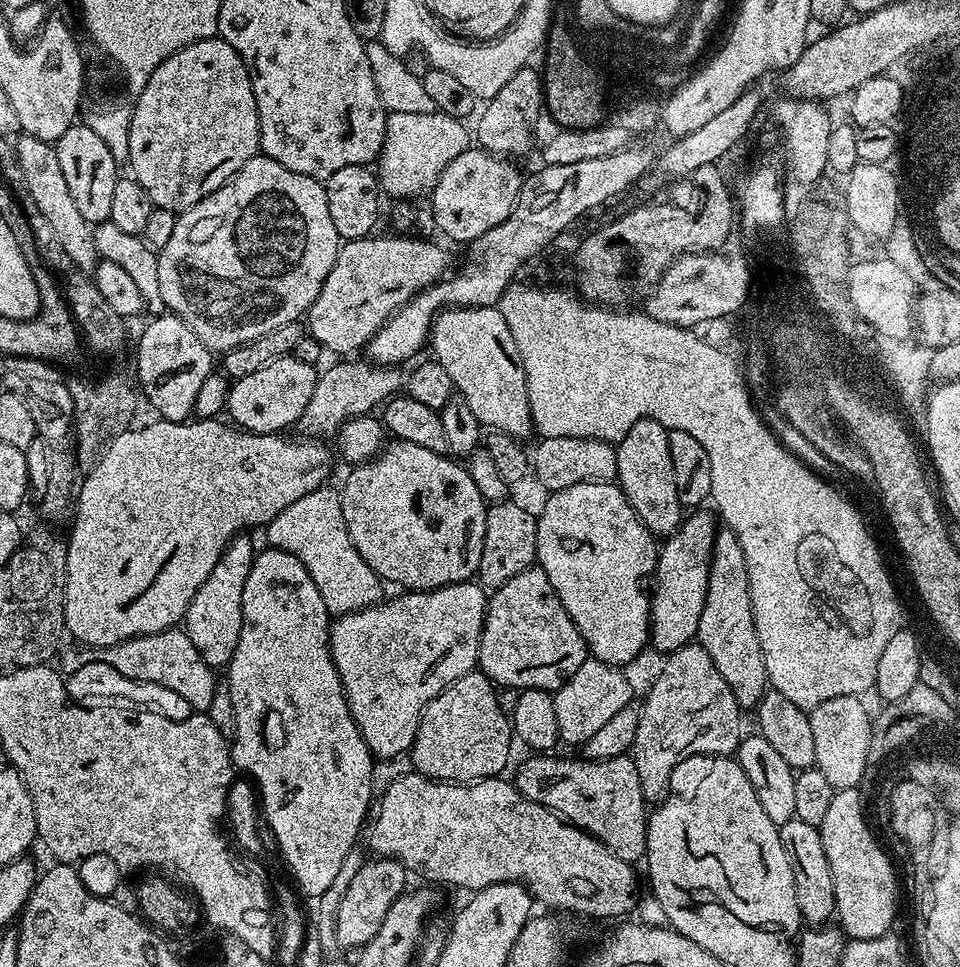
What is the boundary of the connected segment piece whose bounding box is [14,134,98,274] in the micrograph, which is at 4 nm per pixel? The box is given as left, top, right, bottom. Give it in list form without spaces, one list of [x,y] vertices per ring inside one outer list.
[[[27,134],[15,137],[14,145],[18,166],[22,170],[22,178],[30,197],[38,206],[38,211],[47,219],[51,228],[59,237],[60,244],[69,255],[73,269],[85,274],[91,273],[98,263],[98,253],[94,246],[94,225],[82,218],[78,205],[70,195],[66,177],[62,174],[62,166],[58,163],[55,147],[47,140],[39,140]]]

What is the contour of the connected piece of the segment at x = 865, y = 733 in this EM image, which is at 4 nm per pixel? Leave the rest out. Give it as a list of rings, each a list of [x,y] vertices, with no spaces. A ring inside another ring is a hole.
[[[839,696],[822,702],[810,712],[810,730],[814,733],[815,767],[826,774],[834,789],[854,788],[869,771],[867,754],[870,750],[873,717],[860,696]]]

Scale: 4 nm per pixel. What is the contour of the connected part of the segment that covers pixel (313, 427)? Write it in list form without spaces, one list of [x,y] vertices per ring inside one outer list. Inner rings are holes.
[[[360,358],[341,359],[344,360],[341,364],[332,364],[325,372],[321,371],[317,375],[314,394],[310,394],[310,403],[306,410],[302,410],[302,418],[298,425],[301,437],[335,437],[336,431],[350,418],[369,415],[401,391],[402,372],[400,376],[399,367],[373,364],[364,358],[356,359]]]

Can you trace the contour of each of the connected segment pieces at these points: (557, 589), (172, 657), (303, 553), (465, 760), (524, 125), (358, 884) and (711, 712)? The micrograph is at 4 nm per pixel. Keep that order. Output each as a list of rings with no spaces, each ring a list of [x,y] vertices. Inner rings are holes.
[[[615,483],[575,484],[566,490],[558,490],[551,493],[547,498],[549,500],[545,502],[544,509],[538,512],[536,516],[536,529],[538,530],[536,564],[544,571],[546,578],[550,578],[550,586],[554,586],[554,594],[558,594],[562,606],[566,606],[566,614],[570,614],[574,626],[578,626],[584,643],[588,646],[589,653],[595,659],[602,661],[602,663],[625,666],[624,664],[630,663],[644,647],[647,649],[650,644],[650,596],[646,591],[646,581],[656,570],[656,557],[658,555],[657,541],[654,539],[652,533],[648,531],[648,527],[638,518],[638,514],[634,514],[630,502]]]
[[[179,627],[168,628],[164,632],[155,632],[149,636],[136,636],[133,640],[124,640],[109,648],[99,649],[99,659],[114,667],[126,678],[154,682],[167,689],[182,694],[197,713],[207,713],[214,690],[218,683],[217,673],[208,667],[200,657],[200,652],[190,642],[187,632]]]
[[[318,487],[310,494],[302,494],[298,502],[290,502],[282,514],[267,524],[266,532],[267,543],[271,547],[294,554],[294,558],[306,566],[306,574],[314,578],[314,586],[318,586],[318,594],[322,594],[326,610],[333,617],[338,617],[379,604],[385,595],[385,585],[380,576],[366,566],[366,558],[358,554],[350,538],[350,530],[346,530],[346,518],[342,518],[339,491],[328,487]]]
[[[473,670],[458,678],[448,688],[444,688],[424,708],[416,740],[412,743],[410,755],[412,766],[421,776],[445,782],[475,782],[496,778],[508,764],[508,755],[514,745],[514,733],[509,713],[500,705],[496,697],[497,685],[493,684],[483,672]]]
[[[529,66],[518,71],[510,78],[510,82],[498,90],[498,94],[489,97],[482,116],[478,120],[477,128],[474,128],[474,136],[477,143],[485,151],[502,155],[506,158],[517,158],[526,153],[530,146],[532,130],[535,128],[540,114],[544,112],[544,85],[541,73],[535,67]]]
[[[365,859],[362,870],[358,870],[358,874],[354,874],[354,882],[350,882],[346,894],[342,894],[342,902],[338,902],[336,911],[337,945],[341,949],[344,947],[359,950],[369,944],[374,938],[374,934],[378,934],[378,930],[381,929],[382,922],[385,921],[386,914],[390,911],[390,906],[394,906],[396,899],[403,896],[409,887],[408,879],[410,879],[408,869],[397,860]]]
[[[699,642],[682,646],[678,650],[667,653],[664,665],[652,684],[644,704],[640,708],[640,721],[636,737],[632,743],[631,757],[634,766],[638,766],[638,782],[642,782],[645,801],[659,801],[667,793],[670,774],[678,762],[691,756],[723,756],[735,753],[740,745],[742,731],[740,732],[740,703],[734,698],[734,690],[726,684],[726,678],[718,674],[718,666],[710,662],[710,654]]]

